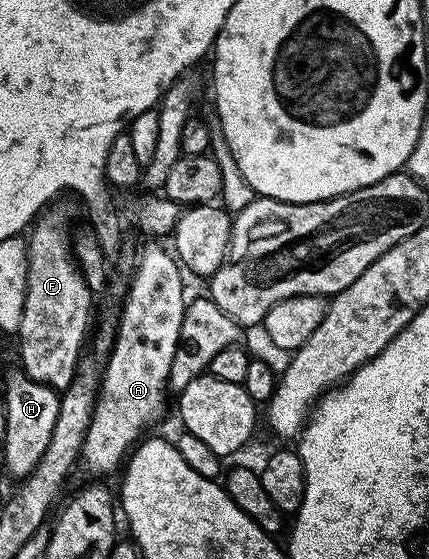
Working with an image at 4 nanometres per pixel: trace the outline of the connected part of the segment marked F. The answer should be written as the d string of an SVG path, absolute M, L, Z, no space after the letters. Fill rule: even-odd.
M64 211L43 212L31 224L32 236L27 236L28 276L26 277L26 297L22 309L22 325L18 328L20 335L20 363L25 375L36 383L52 387L56 392L67 391L74 381L76 372L81 366L80 350L84 347L84 338L89 338L88 318L92 315L92 298L94 292L88 287L87 281L74 258L74 239L68 236L68 215Z

